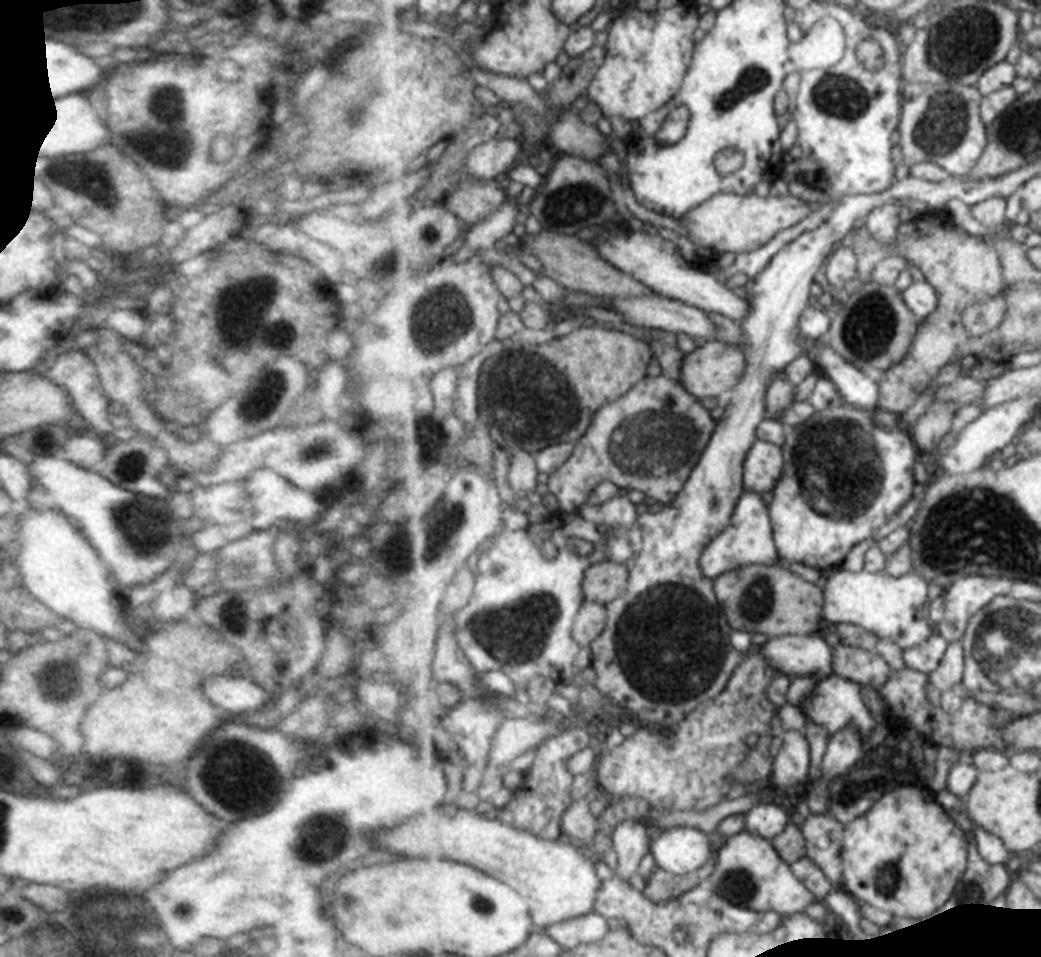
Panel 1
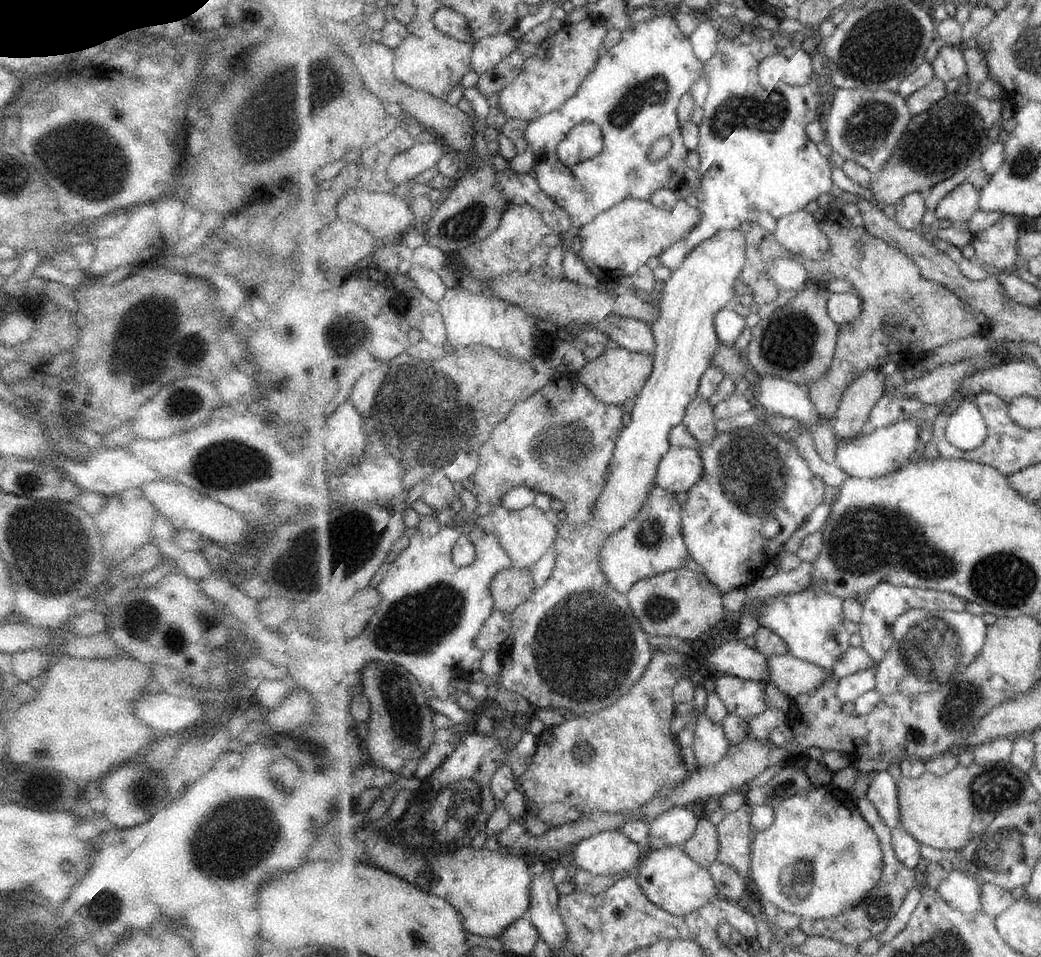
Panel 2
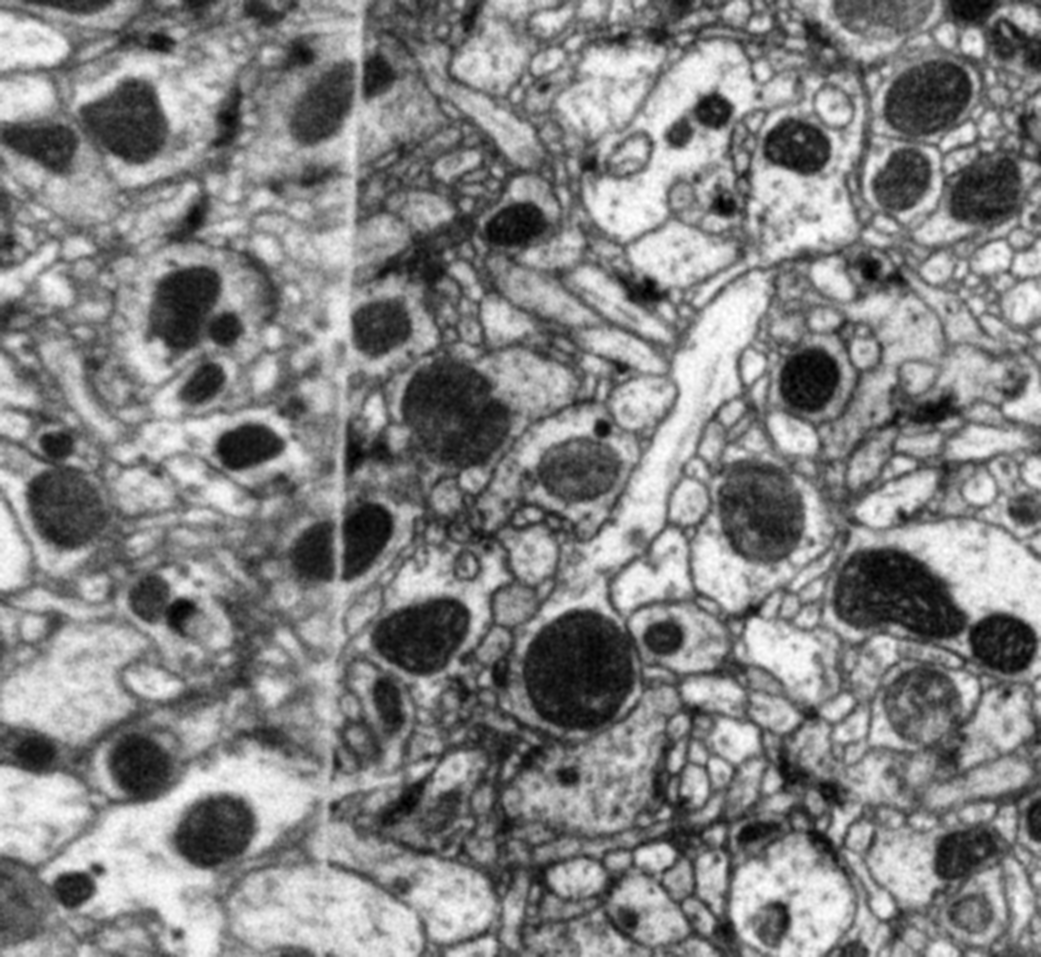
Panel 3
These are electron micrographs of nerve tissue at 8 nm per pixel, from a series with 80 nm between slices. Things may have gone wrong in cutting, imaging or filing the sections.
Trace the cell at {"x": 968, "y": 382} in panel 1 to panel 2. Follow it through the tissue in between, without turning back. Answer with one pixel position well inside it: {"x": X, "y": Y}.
{"x": 935, "y": 388}

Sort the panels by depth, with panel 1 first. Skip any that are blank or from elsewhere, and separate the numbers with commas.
1, 3, 2

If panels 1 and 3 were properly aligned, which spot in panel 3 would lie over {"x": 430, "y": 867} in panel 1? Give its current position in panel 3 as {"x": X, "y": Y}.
{"x": 321, "y": 870}

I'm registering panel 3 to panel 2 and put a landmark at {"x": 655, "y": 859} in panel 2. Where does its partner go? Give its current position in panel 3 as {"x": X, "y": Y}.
{"x": 628, "y": 888}

